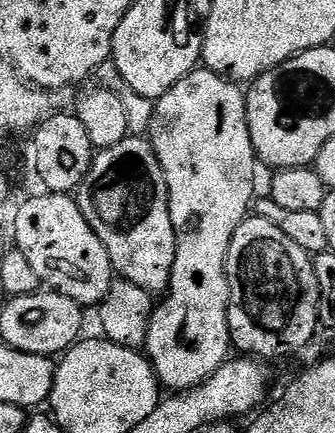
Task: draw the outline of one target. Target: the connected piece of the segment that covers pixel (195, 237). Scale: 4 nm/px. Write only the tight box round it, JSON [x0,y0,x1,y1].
[144,69,256,393]

